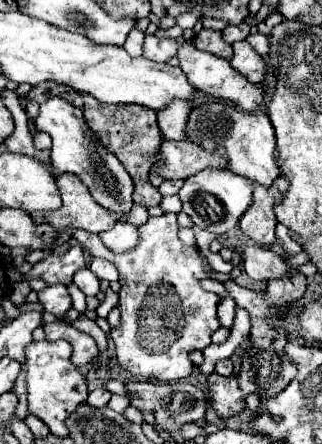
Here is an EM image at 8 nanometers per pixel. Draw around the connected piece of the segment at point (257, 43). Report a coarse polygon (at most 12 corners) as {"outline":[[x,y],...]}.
{"outline":[[251,33],[247,43],[251,43],[259,55],[269,53],[267,35]]}

